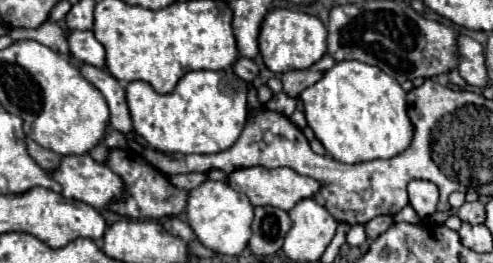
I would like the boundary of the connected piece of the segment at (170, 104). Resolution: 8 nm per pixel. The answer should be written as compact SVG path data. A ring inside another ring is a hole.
M198 70L198 72L188 72L176 86L172 94L158 94L154 88L142 80L130 82L126 86L126 98L128 98L128 108L134 124L134 132L140 134L146 144L154 150L166 152L166 154L218 154L224 152L226 148L232 148L238 140L238 136L244 130L246 118L248 118L248 84L234 76L232 70Z

